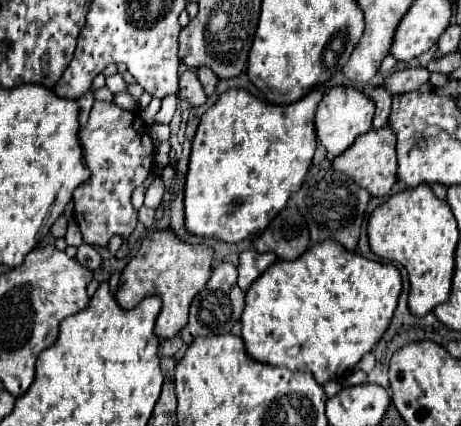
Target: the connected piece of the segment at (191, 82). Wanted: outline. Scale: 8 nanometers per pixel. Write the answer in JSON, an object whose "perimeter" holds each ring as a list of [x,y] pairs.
{"perimeter":[[[187,69],[179,79],[179,103],[183,109],[199,107],[207,101],[207,95],[203,91],[203,85],[197,77],[197,71]]]}

